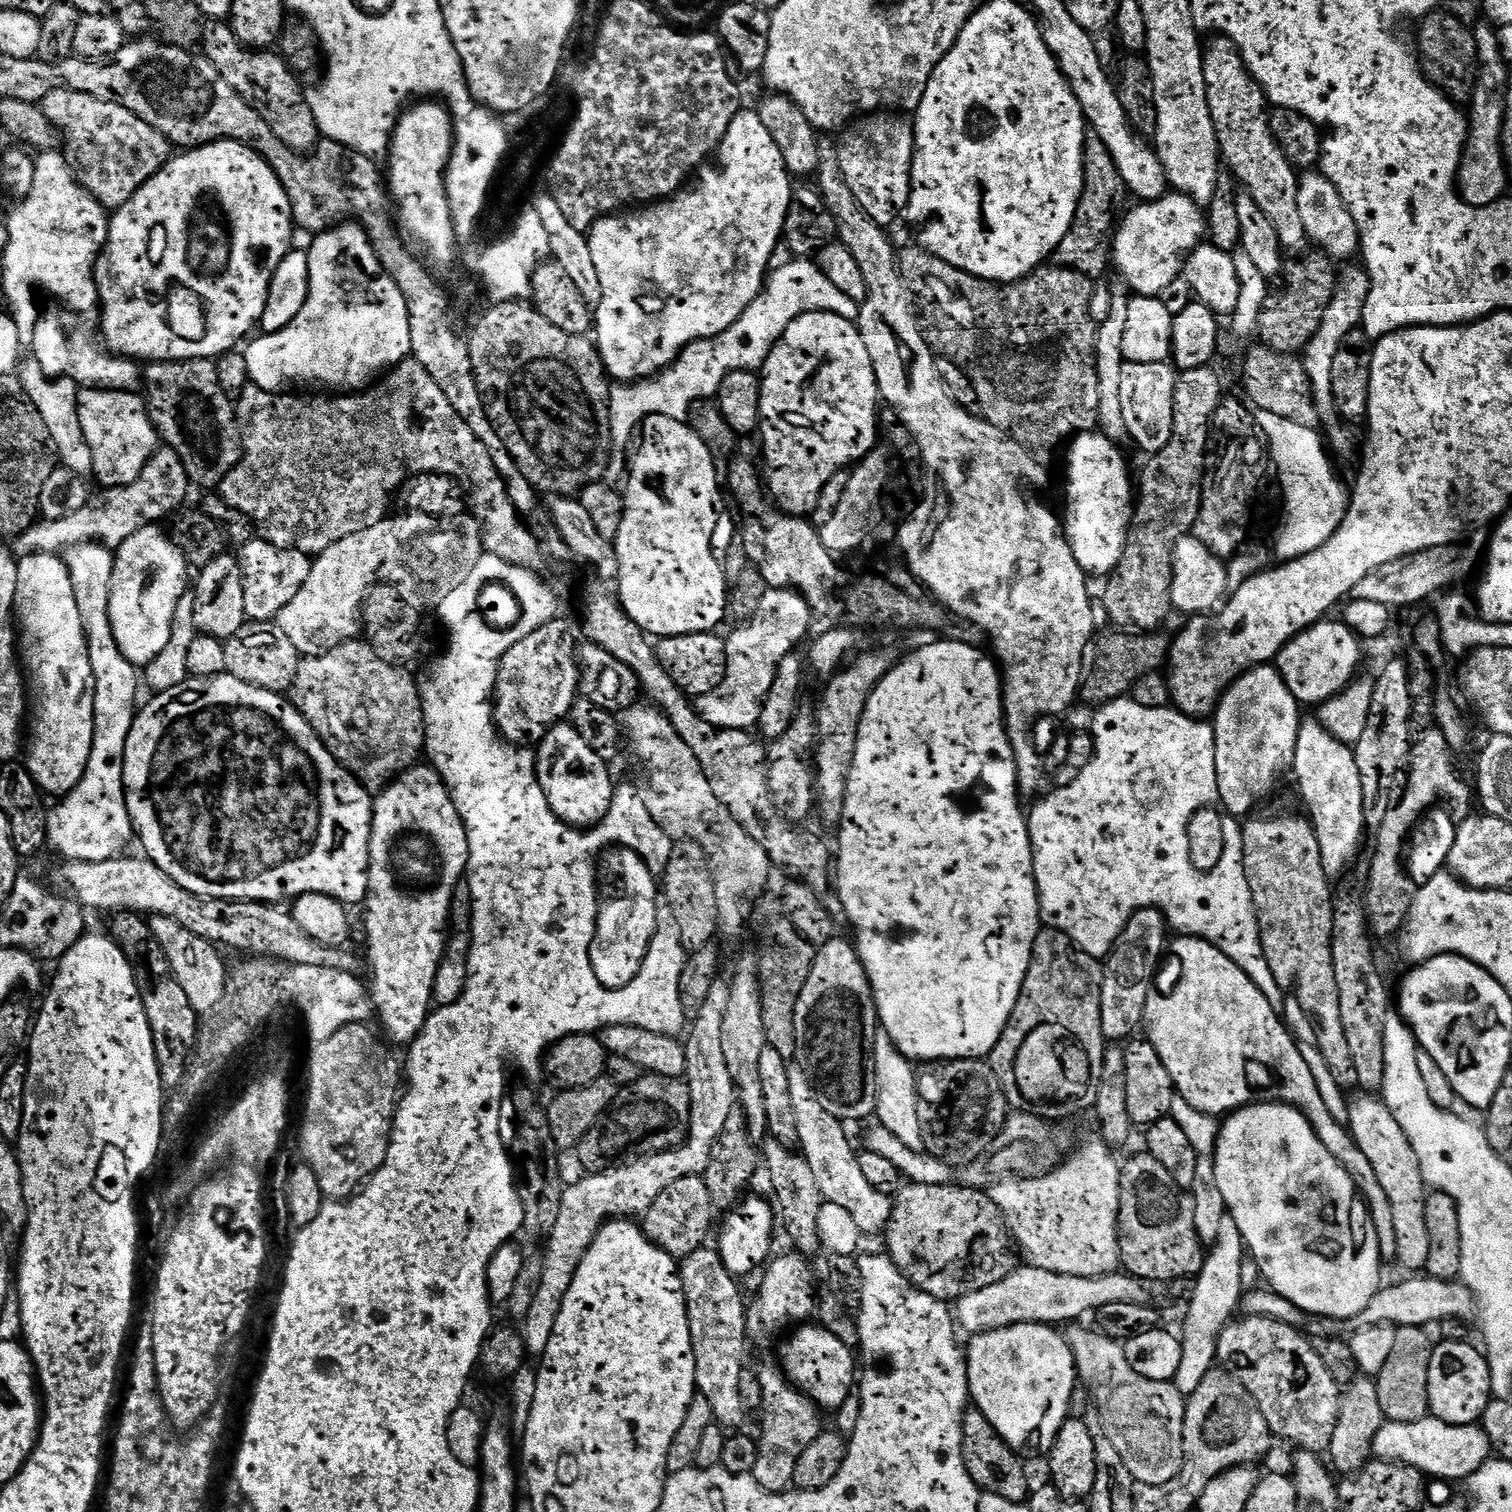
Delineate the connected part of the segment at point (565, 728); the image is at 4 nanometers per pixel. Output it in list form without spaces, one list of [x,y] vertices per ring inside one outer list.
[[[568,722],[551,728],[546,738],[540,741],[536,752],[536,777],[554,814],[559,820],[581,830],[598,824],[610,810],[614,779],[608,768],[606,761],[586,746],[586,738],[582,738],[582,734]]]

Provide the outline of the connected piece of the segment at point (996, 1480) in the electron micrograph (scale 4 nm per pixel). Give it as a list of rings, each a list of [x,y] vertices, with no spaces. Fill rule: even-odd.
[[[975,1406],[969,1407],[962,1421],[962,1458],[970,1478],[974,1478],[981,1493],[998,1494],[998,1498],[1007,1498],[1009,1502],[1019,1504],[1029,1499],[1028,1472],[1023,1464],[1025,1461],[1000,1437],[994,1426],[990,1426],[990,1418],[986,1418],[986,1414],[982,1414]]]

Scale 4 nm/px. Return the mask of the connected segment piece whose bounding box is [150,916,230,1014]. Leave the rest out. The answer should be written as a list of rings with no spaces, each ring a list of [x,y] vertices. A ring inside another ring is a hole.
[[[154,916],[151,917],[150,923],[158,946],[162,946],[174,970],[174,978],[178,978],[178,986],[182,986],[186,998],[190,998],[190,1006],[194,1006],[196,1013],[212,1012],[223,1000],[225,1003],[226,993],[230,988],[230,978],[228,980],[224,960],[220,957],[221,949],[210,941],[202,939],[201,936],[190,934],[190,930],[186,930],[186,926],[178,926],[174,918]]]

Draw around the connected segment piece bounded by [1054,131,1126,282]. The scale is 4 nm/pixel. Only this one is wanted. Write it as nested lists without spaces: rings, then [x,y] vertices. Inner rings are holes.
[[[1089,131],[1084,138],[1084,185],[1082,194],[1078,198],[1078,210],[1074,210],[1074,222],[1062,238],[1062,242],[1056,248],[1054,260],[1059,267],[1073,268],[1084,276],[1088,276],[1093,282],[1105,275],[1104,271],[1110,268],[1112,258],[1112,241],[1114,239],[1114,220],[1112,224],[1112,211],[1116,208],[1116,199],[1125,195],[1126,189],[1122,182],[1122,174],[1118,174],[1118,166],[1114,166],[1114,158],[1110,158],[1110,150],[1106,150],[1106,142],[1098,138],[1098,134]]]

